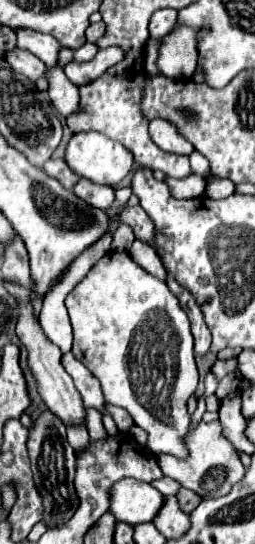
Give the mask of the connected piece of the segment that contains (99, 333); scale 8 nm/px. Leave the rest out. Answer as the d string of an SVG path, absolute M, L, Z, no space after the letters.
M108 251L66 297L66 307L74 331L72 353L100 381L106 403L118 405L132 415L134 423L148 433L148 449L152 453L186 457L184 435L190 425L186 401L196 391L198 369L194 363L188 317L168 285L146 273L128 253Z

